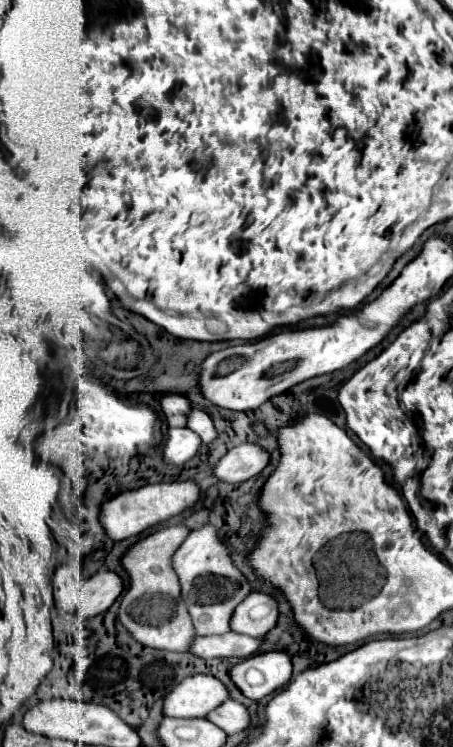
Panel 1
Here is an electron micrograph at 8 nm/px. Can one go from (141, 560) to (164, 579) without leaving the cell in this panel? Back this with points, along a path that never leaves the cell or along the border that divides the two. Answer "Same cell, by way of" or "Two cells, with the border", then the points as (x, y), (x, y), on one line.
Same cell, by way of (155, 580)

